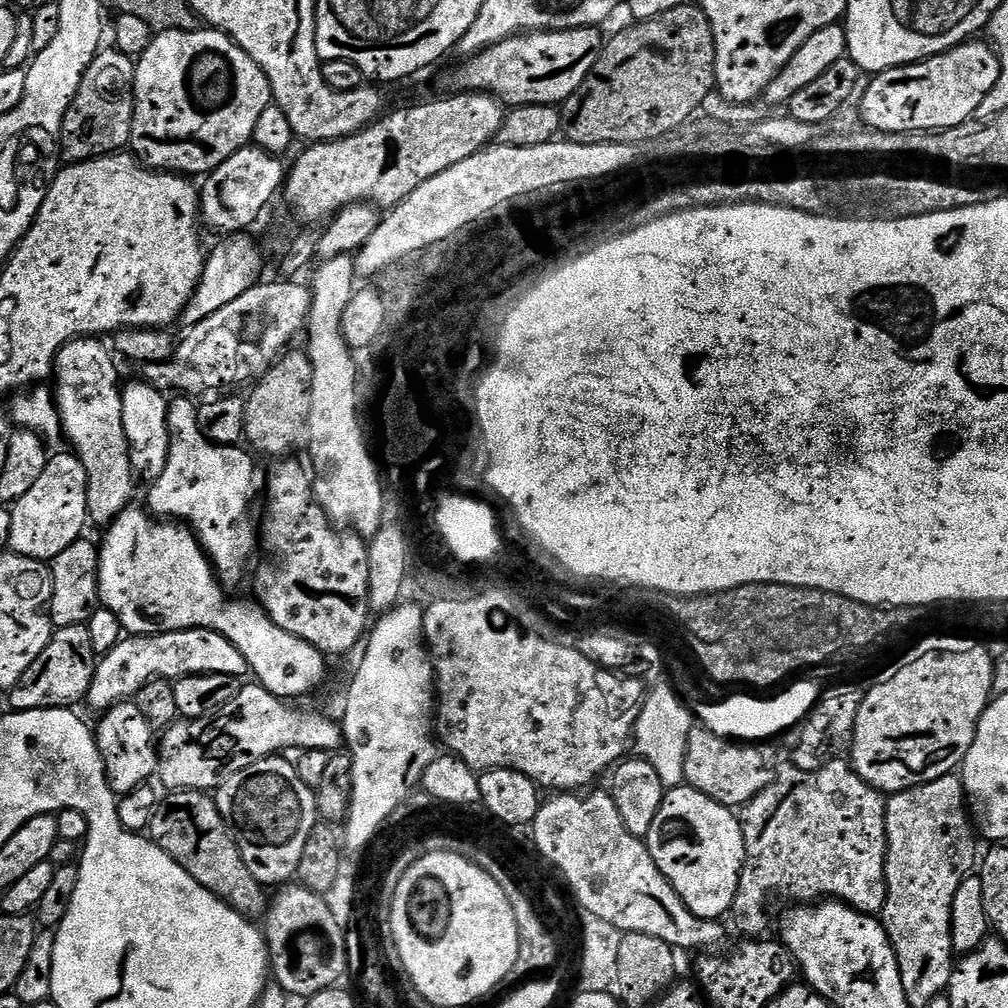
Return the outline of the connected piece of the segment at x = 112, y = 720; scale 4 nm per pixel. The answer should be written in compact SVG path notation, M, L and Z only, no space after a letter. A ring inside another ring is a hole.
M135 702L115 704L99 719L100 725L95 725L94 735L112 791L123 794L149 783L158 772L158 744L150 722L142 718L142 710L138 710Z

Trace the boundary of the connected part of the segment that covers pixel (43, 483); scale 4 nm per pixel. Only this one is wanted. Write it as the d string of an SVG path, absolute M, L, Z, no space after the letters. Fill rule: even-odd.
M65 450L49 455L46 470L34 482L29 492L22 494L15 504L11 505L12 521L10 522L11 551L26 558L51 562L66 546L85 535L84 523L89 523L88 515L88 479L82 462L71 451Z

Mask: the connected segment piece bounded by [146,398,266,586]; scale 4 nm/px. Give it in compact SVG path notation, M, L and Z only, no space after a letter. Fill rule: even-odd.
M191 399L172 400L168 406L168 433L170 434L170 454L166 458L166 470L158 479L151 481L146 508L153 517L167 518L172 522L179 522L192 529L200 545L208 553L213 568L216 569L220 583L225 586L240 584L248 572L248 563L256 552L258 544L258 524L252 521L252 503L256 495L261 495L266 484L266 476L256 465L257 457L243 447L230 444L215 444L206 438L200 429L200 414L197 405L191 404Z

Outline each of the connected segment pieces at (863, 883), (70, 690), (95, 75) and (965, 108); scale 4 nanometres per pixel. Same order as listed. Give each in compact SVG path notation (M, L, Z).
M847 759L832 760L826 766L822 766L822 770L814 770L813 772L802 770L795 766L784 768L781 772L777 771L773 775L772 781L766 786L766 790L762 790L762 794L758 794L749 804L745 804L739 813L742 834L744 835L744 865L738 878L738 890L734 894L730 916L731 919L736 919L737 926L745 932L743 935L748 938L760 938L767 933L764 931L768 928L768 899L771 896L781 896L784 900L792 900L788 902L816 902L821 898L831 898L848 904L851 908L857 908L859 912L867 912L869 914L883 913L884 903L886 902L886 870L884 867L888 857L888 835L886 834L886 818L884 817L885 807L885 797L877 792L876 789L870 787L852 769L851 763Z
M87 624L55 629L46 650L42 650L42 654L30 662L30 670L26 670L26 674L22 674L22 678L18 678L18 682L7 693L12 703L9 704L11 711L75 709L79 700L80 703L87 701L97 663L98 653L94 650Z
M115 46L108 47L94 58L94 62L90 62L82 78L82 86L78 86L78 94L66 110L59 143L65 161L79 162L110 156L114 152L125 151L131 145L132 119L136 105L136 100L132 97L136 60L122 54Z
M965 42L917 64L903 64L875 73L868 80L869 90L863 95L863 127L883 132L938 132L942 128L957 128L969 123L986 94L994 90L994 82L998 82L1000 73L1000 57L987 43L976 43Z

